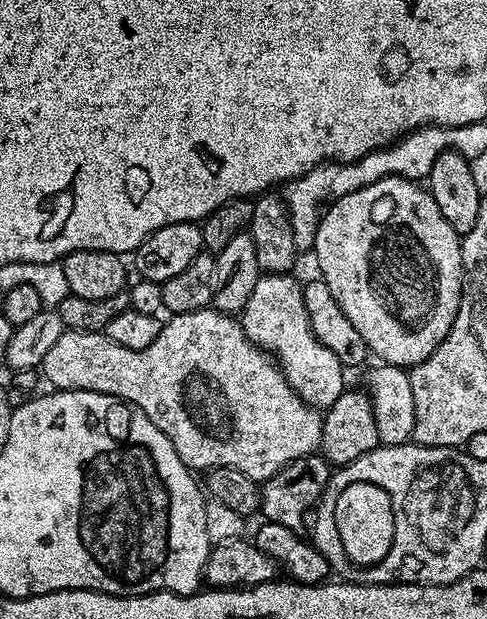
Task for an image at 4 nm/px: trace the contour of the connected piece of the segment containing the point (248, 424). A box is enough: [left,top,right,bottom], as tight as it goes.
[39,307,323,483]

